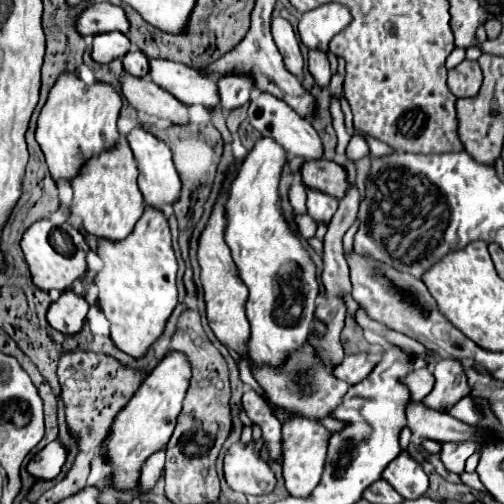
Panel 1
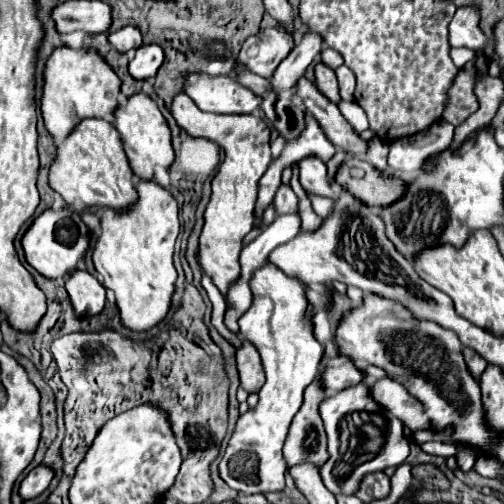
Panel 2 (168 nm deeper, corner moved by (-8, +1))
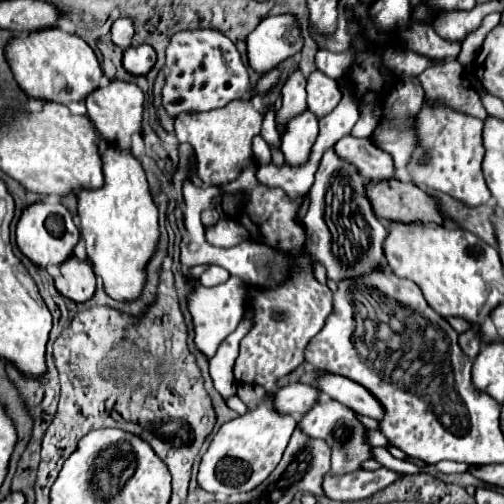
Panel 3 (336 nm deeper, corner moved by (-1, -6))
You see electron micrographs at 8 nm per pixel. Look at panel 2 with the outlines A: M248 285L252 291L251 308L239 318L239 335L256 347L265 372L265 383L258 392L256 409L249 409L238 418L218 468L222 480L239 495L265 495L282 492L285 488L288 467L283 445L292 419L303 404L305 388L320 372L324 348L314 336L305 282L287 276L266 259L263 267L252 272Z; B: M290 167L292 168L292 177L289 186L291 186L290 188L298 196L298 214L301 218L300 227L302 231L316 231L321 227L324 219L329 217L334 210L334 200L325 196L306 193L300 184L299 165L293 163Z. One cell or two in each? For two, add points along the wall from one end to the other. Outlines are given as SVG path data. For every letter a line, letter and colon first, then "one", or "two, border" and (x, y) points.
A: one
B: two, border (306, 193), (312, 209), (323, 219)

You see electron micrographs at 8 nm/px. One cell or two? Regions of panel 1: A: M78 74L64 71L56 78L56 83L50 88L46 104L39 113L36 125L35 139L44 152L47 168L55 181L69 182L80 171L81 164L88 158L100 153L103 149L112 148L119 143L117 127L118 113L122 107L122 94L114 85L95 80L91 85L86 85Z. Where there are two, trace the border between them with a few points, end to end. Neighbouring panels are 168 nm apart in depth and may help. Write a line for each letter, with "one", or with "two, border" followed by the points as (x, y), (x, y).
A: one

